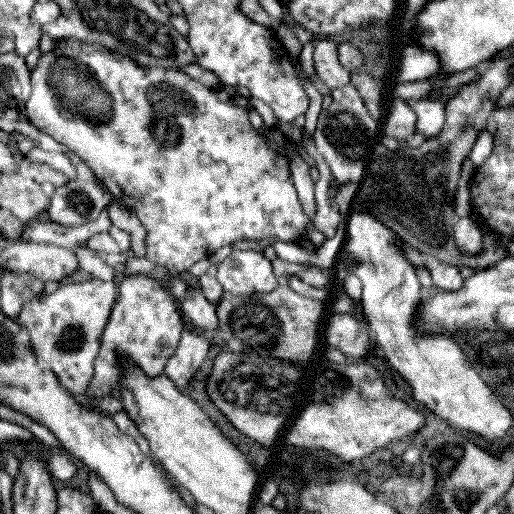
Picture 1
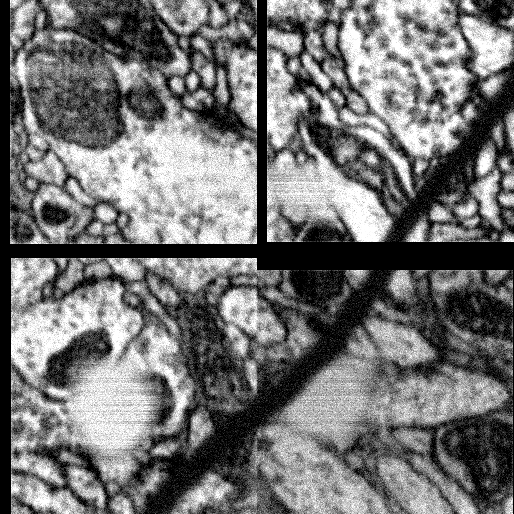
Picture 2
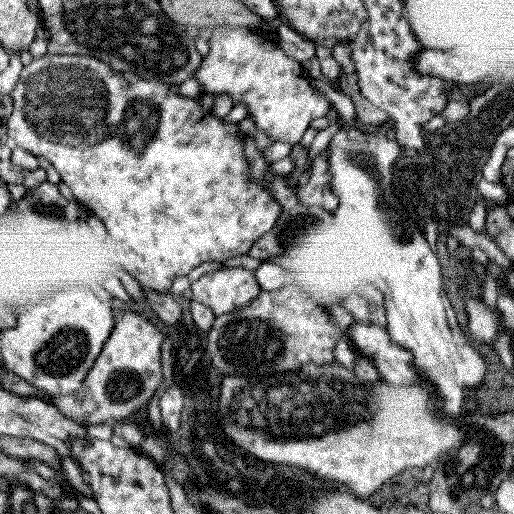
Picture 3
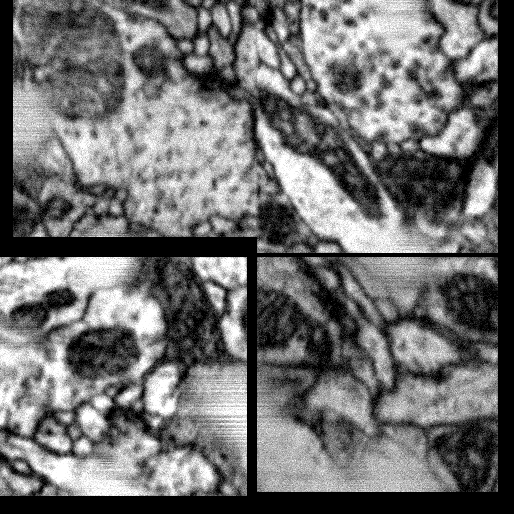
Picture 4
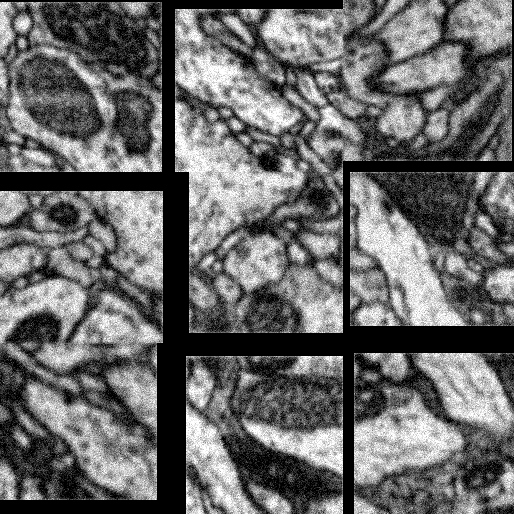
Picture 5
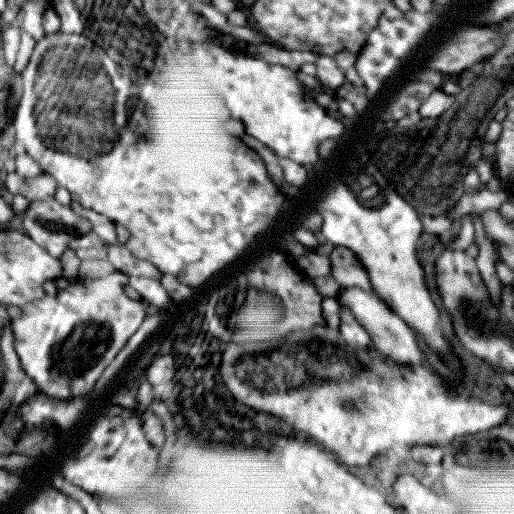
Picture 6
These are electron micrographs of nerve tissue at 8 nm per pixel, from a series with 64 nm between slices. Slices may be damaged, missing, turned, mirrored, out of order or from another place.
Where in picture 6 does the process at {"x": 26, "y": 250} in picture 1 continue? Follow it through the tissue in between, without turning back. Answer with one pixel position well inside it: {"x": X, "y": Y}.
{"x": 20, "y": 263}

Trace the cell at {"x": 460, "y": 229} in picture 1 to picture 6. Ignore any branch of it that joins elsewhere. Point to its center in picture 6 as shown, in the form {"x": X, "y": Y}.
{"x": 512, "y": 244}

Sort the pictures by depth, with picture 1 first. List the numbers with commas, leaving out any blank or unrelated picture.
1, 5, 3, 6, 2, 4

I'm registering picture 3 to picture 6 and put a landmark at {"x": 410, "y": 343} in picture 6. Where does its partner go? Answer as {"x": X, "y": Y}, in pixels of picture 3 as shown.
{"x": 422, "y": 373}

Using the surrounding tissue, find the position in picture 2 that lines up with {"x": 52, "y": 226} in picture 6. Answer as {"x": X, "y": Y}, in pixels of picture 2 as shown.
{"x": 60, "y": 212}

